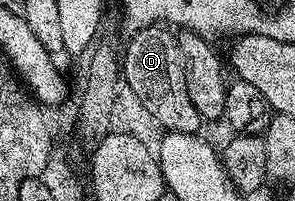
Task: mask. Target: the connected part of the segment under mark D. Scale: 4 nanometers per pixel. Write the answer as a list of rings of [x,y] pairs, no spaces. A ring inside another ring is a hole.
[[[155,24],[145,26],[144,29],[137,31],[134,38],[126,46],[126,56],[124,52],[124,82],[136,97],[142,101],[142,106],[159,122],[166,126],[167,131],[177,132],[179,134],[198,134],[201,126],[204,125],[204,119],[196,104],[192,104],[192,96],[188,94],[188,84],[186,83],[186,59],[182,57],[182,49],[178,46],[177,37],[167,29],[165,25]]]

